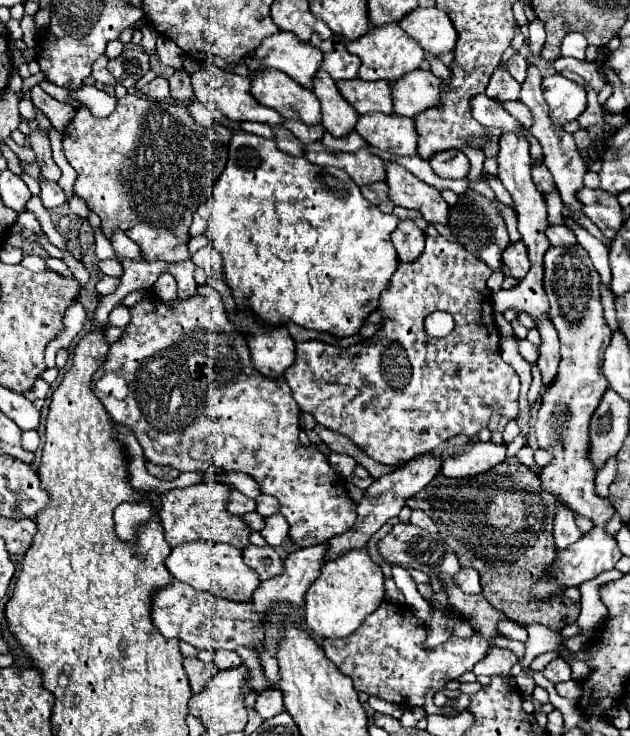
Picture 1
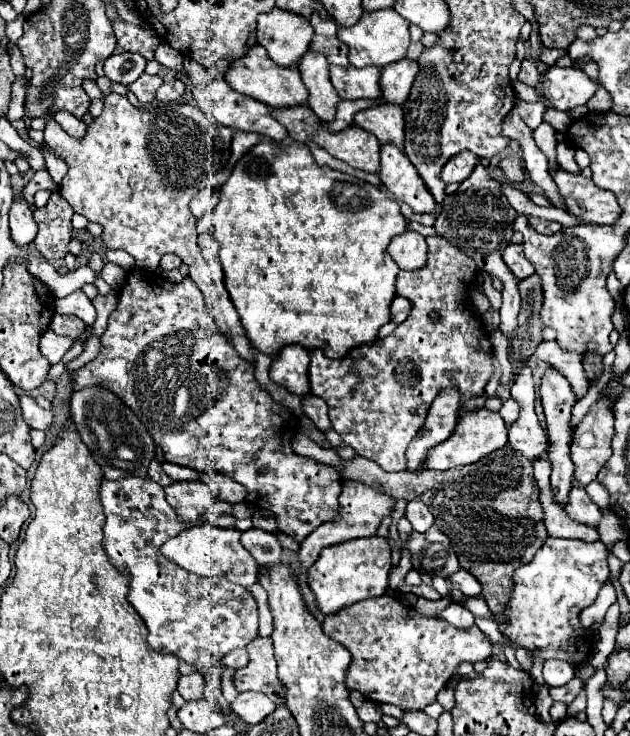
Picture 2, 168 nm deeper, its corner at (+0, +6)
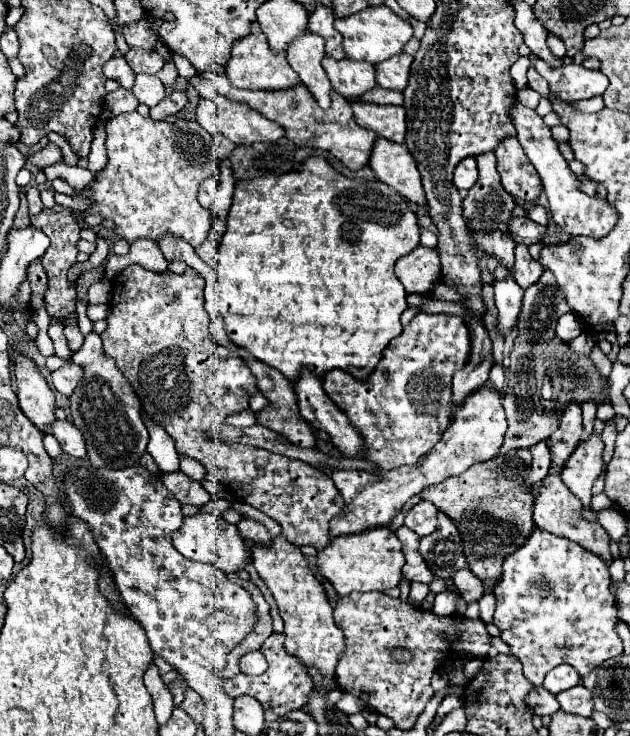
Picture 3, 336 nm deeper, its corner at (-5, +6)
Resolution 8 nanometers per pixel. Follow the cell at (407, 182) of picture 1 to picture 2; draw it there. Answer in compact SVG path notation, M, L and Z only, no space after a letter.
M393 144L381 146L381 170L379 178L385 188L401 202L413 208L413 212L437 212L437 202L409 158Z

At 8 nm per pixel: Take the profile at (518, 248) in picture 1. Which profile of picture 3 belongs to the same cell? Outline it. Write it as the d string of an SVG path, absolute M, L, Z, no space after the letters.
M516 246L516 264L512 268L512 276L514 280L522 286L522 288L528 288L532 286L540 276L542 276L544 268L538 260L534 260L528 252L526 246Z

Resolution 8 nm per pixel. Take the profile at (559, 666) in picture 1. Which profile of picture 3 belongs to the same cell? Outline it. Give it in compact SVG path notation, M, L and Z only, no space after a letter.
M560 664L560 666L552 668L546 674L546 680L544 680L544 688L548 692L552 692L552 694L558 694L562 690L568 690L568 688L572 688L576 684L580 684L580 676L568 664Z

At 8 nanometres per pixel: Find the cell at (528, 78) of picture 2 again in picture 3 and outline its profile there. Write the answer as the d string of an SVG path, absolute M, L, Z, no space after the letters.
M528 68L528 86L530 86L532 90L536 90L540 96L550 96L546 78L542 78L534 68Z

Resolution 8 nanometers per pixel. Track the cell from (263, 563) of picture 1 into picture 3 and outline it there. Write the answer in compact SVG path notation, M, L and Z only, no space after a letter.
M242 518L236 526L238 526L240 534L242 534L242 536L246 536L246 538L250 538L250 540L254 540L254 544L262 544L262 546L266 546L266 544L272 540L272 536L270 536L268 528L266 528L264 524L256 522L256 520Z

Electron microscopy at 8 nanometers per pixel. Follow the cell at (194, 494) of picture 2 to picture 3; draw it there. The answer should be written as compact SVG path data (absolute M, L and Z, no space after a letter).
M164 472L162 482L166 488L176 496L180 504L192 504L192 506L204 506L212 496L210 492L200 484L190 480L184 472Z

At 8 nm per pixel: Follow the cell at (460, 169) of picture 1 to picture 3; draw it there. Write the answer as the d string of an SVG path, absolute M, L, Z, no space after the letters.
M464 158L456 170L454 170L454 186L458 190L470 190L470 186L476 182L478 178L478 168L476 168L476 160L474 158Z

